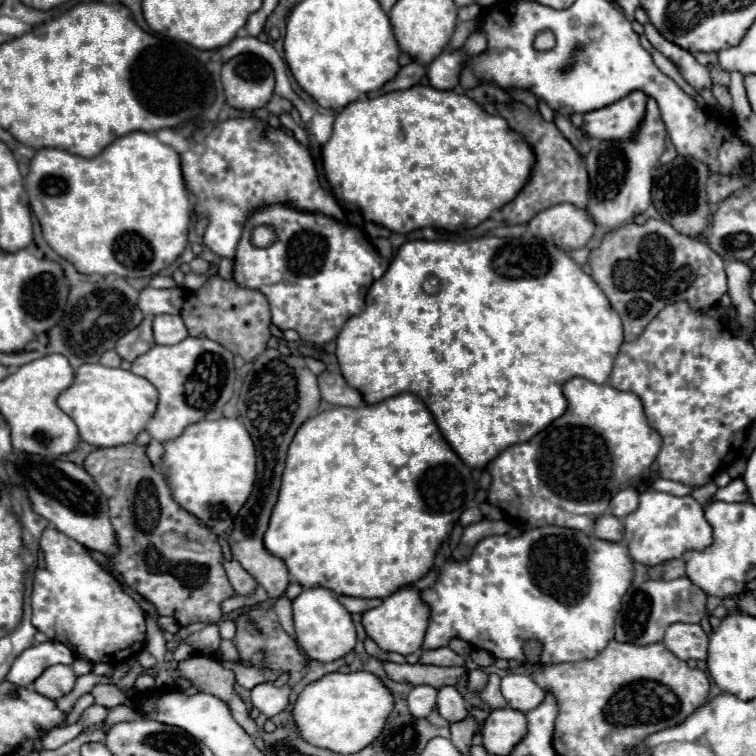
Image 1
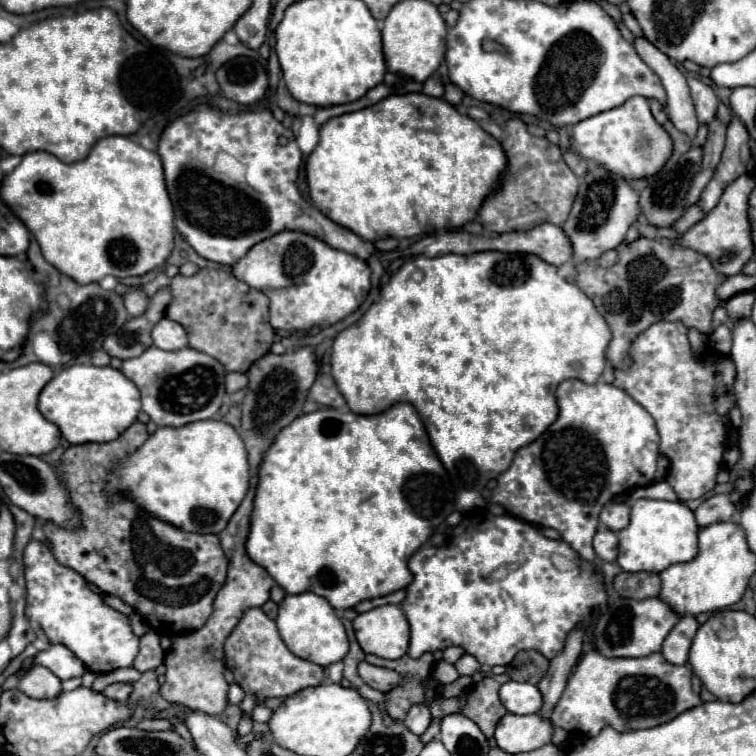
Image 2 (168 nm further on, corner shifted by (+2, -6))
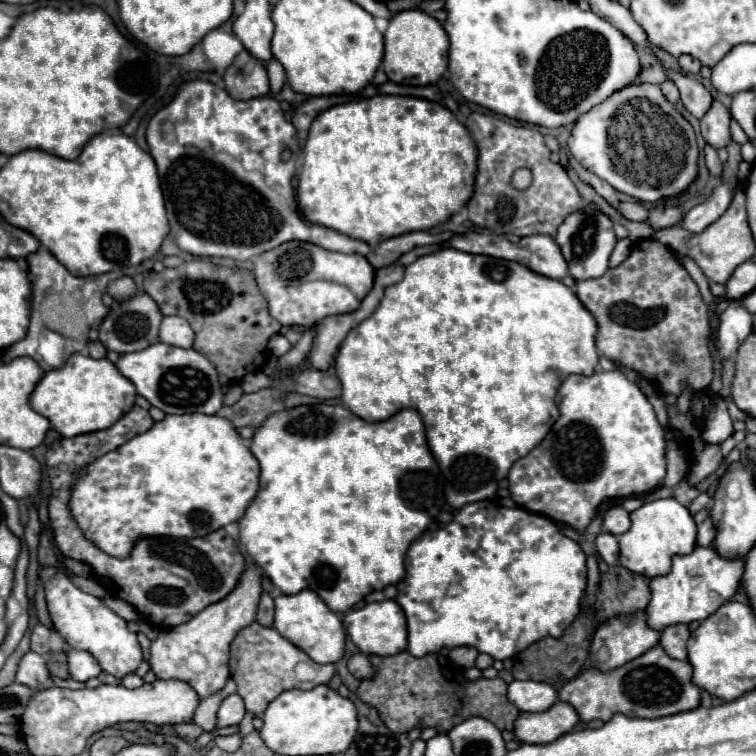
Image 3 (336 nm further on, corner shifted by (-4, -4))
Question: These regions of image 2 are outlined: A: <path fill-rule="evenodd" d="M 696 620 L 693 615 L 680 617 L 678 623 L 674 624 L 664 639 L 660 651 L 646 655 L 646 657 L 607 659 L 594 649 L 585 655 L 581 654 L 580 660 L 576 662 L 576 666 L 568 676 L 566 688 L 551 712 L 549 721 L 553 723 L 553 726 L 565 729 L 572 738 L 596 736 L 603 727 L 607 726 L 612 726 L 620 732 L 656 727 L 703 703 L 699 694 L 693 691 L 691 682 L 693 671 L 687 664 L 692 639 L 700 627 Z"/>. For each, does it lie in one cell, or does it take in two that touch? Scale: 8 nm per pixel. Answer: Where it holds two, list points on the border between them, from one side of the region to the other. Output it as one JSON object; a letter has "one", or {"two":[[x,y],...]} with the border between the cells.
{"A":{"two":[[658,652],[668,662],[686,664]]}}

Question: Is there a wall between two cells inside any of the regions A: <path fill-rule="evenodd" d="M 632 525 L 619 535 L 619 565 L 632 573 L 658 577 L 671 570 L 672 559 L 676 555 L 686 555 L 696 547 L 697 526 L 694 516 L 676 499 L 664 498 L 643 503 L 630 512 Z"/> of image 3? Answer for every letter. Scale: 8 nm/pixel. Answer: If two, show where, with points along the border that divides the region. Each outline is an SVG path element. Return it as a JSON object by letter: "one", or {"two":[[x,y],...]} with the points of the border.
{"A":"one"}

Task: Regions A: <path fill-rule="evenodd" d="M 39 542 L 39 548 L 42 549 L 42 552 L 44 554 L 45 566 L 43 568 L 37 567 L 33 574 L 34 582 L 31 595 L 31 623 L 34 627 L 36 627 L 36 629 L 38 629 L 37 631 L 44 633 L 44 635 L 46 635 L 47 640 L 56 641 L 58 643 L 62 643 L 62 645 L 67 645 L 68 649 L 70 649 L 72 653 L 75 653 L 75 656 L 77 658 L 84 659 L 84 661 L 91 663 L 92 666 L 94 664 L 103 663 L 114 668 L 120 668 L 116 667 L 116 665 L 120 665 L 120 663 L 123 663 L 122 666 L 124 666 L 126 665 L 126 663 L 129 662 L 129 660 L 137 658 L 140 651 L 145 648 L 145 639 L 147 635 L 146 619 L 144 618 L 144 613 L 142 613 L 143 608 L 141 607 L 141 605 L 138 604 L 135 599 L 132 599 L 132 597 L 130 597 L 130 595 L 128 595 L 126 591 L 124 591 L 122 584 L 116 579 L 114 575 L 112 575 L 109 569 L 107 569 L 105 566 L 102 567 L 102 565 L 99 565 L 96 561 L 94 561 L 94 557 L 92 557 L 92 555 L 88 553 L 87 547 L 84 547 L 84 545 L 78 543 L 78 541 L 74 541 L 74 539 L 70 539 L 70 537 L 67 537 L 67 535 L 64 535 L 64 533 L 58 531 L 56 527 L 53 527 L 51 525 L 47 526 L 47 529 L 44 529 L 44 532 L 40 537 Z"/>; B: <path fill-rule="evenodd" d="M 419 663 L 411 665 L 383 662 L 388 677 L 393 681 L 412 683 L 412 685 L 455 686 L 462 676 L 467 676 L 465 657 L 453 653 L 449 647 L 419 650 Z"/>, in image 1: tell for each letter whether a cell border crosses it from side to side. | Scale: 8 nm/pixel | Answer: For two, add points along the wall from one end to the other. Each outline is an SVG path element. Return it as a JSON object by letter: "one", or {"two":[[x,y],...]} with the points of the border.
{"A":"one","B":{"two":[[418,663],[441,665],[463,666]]}}

